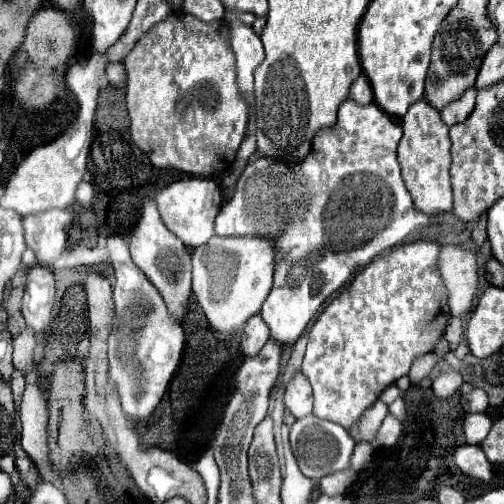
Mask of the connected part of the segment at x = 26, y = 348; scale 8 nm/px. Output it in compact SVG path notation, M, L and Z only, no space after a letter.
M26 327L20 337L14 339L14 367L24 373L24 377L30 379L30 375L36 371L34 363L34 347L36 347L36 337L30 327Z

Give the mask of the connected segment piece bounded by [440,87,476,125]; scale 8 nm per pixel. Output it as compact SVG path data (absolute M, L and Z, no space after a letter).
M470 87L462 97L458 97L456 101L452 101L448 107L444 107L444 109L440 111L444 123L446 123L446 125L454 125L454 123L464 121L464 119L472 113L474 101L476 101L476 89Z

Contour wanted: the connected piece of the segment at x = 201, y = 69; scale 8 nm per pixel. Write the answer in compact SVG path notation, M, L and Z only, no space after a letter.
M172 13L136 43L132 53L124 59L124 65L128 71L126 105L130 135L150 157L154 167L178 169L190 175L212 175L234 161L246 135L248 105L236 89L236 59L226 24L216 22L207 26L193 15Z

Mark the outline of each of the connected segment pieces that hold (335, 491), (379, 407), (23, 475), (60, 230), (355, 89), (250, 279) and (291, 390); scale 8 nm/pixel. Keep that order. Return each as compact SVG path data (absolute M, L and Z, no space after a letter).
M346 469L346 471L336 471L328 477L322 477L320 479L320 489L326 493L326 495L342 495L350 483L356 479L356 473Z
M378 399L372 407L368 407L362 413L360 421L356 425L352 425L348 429L348 433L352 433L352 439L356 443L360 443L360 441L368 441L370 443L376 437L380 425L382 425L382 419L386 417L386 413L388 413L388 407Z
M18 469L18 475L20 475L20 479L22 479L30 489L34 489L34 487L40 483L38 469Z
M50 209L24 217L26 245L34 251L40 265L50 267L66 247L72 213L64 209Z
M360 73L360 77L352 83L352 87L350 87L350 99L354 99L360 105L374 103L374 93L372 93L372 87L370 87L370 83L368 83L368 79L366 79L364 73Z
M218 237L192 253L192 293L200 303L208 323L220 333L238 331L254 313L260 311L272 289L274 241L268 237Z
M296 373L294 379L288 383L284 403L296 419L312 413L312 387L302 373Z

